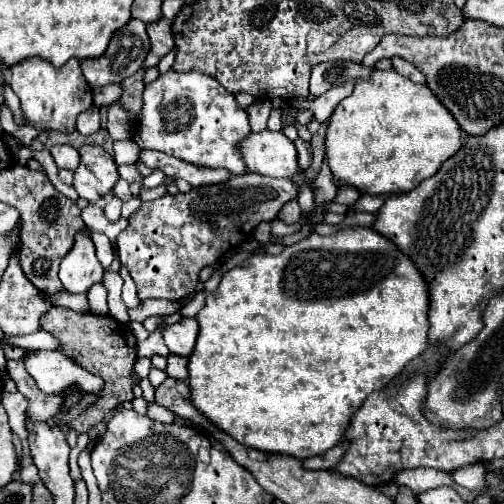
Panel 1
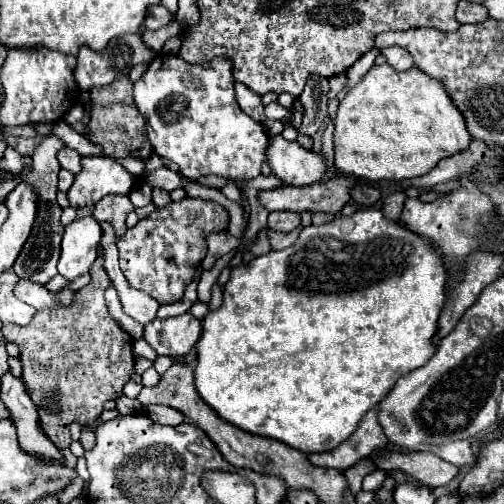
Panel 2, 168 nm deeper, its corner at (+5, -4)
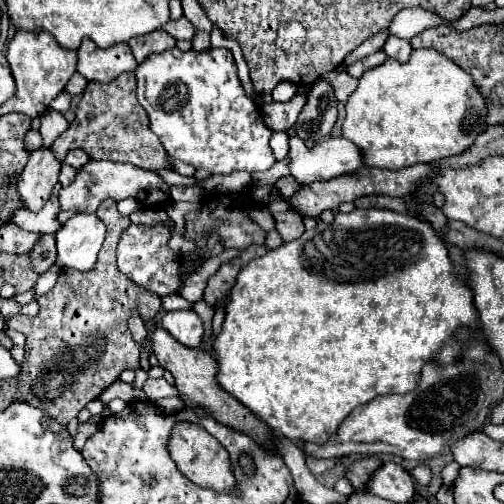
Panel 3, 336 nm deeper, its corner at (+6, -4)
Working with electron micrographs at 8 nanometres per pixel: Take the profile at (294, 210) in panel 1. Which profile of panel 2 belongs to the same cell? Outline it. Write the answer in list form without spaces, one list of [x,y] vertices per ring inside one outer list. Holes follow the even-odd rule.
[[[278,211],[278,213],[270,213],[268,215],[268,229],[274,231],[284,231],[290,233],[300,225],[300,215],[296,213],[286,213],[286,211]]]

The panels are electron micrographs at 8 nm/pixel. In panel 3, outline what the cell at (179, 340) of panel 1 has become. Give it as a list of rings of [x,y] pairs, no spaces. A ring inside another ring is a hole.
[[[193,309],[169,311],[161,317],[161,327],[173,335],[181,345],[197,347],[203,339],[203,323]]]

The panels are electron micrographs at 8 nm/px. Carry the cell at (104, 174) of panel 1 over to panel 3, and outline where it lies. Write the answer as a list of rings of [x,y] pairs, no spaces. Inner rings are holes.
[[[91,159],[87,165],[83,165],[77,171],[77,177],[71,185],[61,187],[59,191],[59,203],[63,211],[81,211],[81,213],[95,213],[99,203],[103,199],[115,199],[121,201],[125,197],[135,197],[139,199],[143,205],[155,207],[155,205],[163,205],[167,203],[169,197],[169,185],[155,173],[155,171],[145,171],[145,169],[137,169],[135,165],[129,163],[115,163],[115,161],[95,161]]]

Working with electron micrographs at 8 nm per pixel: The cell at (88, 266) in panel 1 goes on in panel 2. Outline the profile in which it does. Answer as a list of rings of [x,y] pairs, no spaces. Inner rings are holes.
[[[94,217],[74,219],[64,229],[58,273],[70,281],[88,273],[90,265],[98,255],[100,239],[102,239],[102,227]]]

